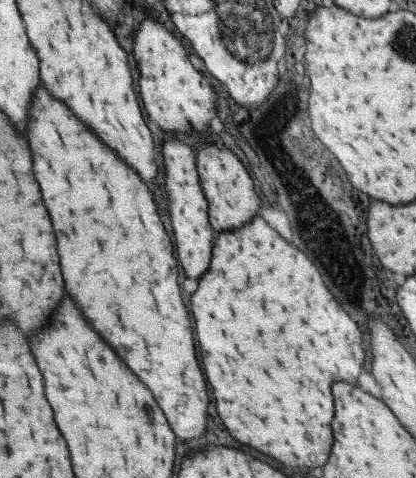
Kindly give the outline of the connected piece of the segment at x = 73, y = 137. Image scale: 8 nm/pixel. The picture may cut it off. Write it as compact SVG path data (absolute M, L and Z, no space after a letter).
M38 87L34 105L30 109L28 139L34 159L33 172L40 183L41 198L58 237L56 243L66 293L74 297L78 309L90 321L94 331L100 333L100 337L152 391L154 399L170 421L170 429L174 429L176 441L202 437L206 431L206 409L210 399L196 361L192 321L180 297L178 265L172 253L172 241L164 230L148 187L142 183L136 171L132 171L114 155L114 151L98 141L98 137L92 135L64 103L52 99L44 87Z

